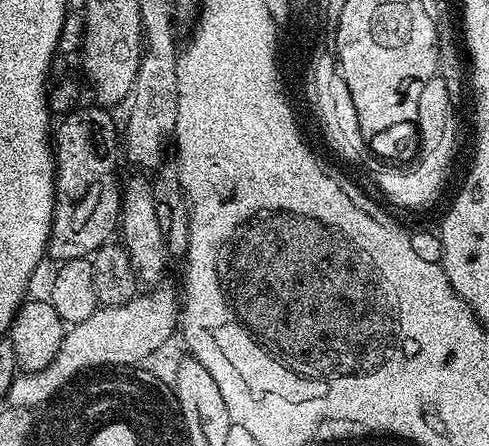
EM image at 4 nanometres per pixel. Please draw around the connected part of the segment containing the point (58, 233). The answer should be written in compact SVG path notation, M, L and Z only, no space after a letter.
M99 104L92 106L81 105L79 108L73 108L59 119L60 127L54 130L54 153L56 156L56 199L54 200L54 212L52 213L52 231L48 237L48 249L46 251L49 259L56 258L57 263L69 262L75 258L87 258L96 253L96 249L105 245L109 241L111 234L117 233L120 225L120 208L122 205L122 178L116 175L116 154L121 153L122 138L118 133L118 122L111 118L109 111Z

